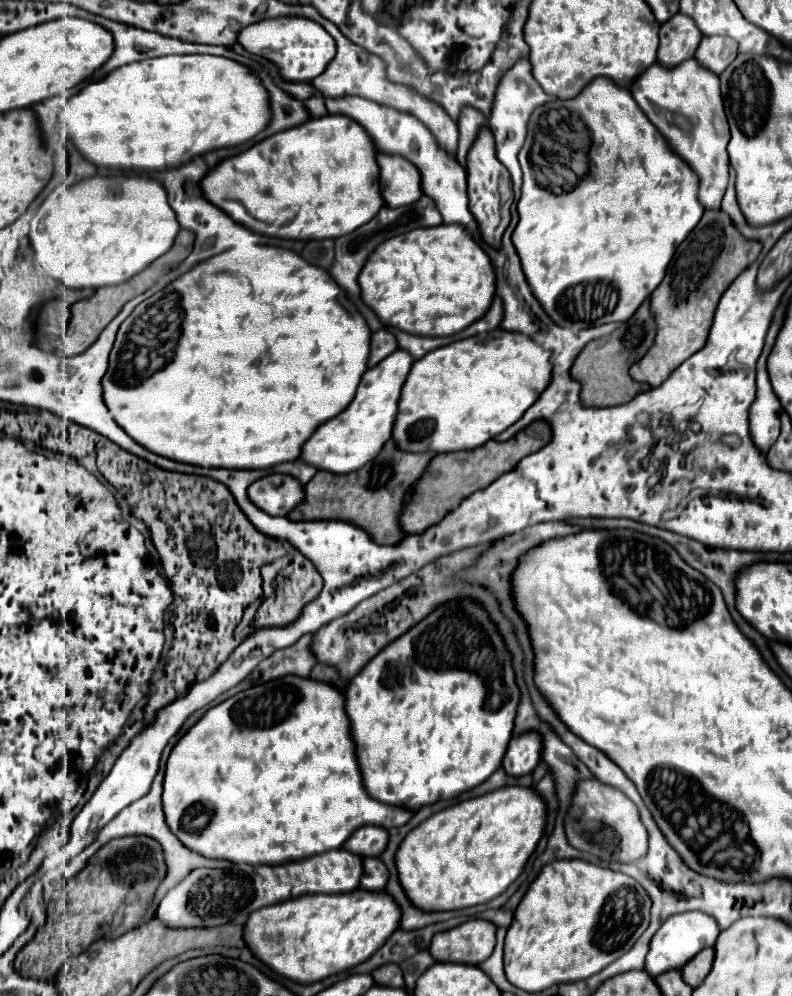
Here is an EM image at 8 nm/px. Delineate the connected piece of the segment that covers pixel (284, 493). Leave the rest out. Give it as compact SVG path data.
M269 474L255 480L247 494L257 508L271 516L287 516L305 498L301 482L287 474Z

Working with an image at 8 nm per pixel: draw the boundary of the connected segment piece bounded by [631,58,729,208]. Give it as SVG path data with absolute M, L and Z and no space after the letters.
M687 60L679 64L677 68L663 68L659 64L653 64L647 68L633 84L631 94L639 108L645 112L645 116L651 120L651 124L663 134L663 138L669 142L671 150L681 156L699 176L699 202L703 208L721 208L721 198L725 194L727 182L729 182L729 158L727 158L727 144L729 144L729 124L723 108L723 96L721 96L721 84L719 78L697 64L697 60Z

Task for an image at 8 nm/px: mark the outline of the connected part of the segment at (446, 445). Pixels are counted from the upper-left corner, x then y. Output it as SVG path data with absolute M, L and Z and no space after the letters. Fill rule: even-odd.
M495 328L493 332L483 332L483 334L477 334L477 336L471 336L471 338L465 338L465 340L457 340L453 344L447 344L447 346L441 346L429 354L425 354L421 360L415 360L411 370L409 370L409 376L403 384L403 390L401 390L401 398L399 398L399 414L395 418L395 424L393 424L393 440L397 444L399 450L405 450L405 452L459 452L459 450L473 450L473 448L479 448L481 444L485 444L487 440L491 440L493 436L501 434L503 430L507 430L513 422L517 422L523 412L539 398L539 394L547 388L551 380L551 354L537 348L535 342L525 336L525 334L517 334L517 332L507 332L507 330L501 330L501 328Z

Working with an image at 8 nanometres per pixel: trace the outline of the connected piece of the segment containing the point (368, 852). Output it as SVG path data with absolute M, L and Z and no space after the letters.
M365 826L353 832L353 836L343 844L349 852L359 856L381 856L389 844L389 832L377 826Z

